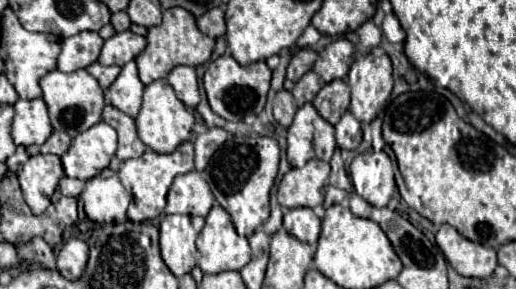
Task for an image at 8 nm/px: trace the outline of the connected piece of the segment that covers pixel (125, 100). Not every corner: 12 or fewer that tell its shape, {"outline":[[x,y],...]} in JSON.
{"outline":[[135,61],[123,65],[105,103],[137,117],[145,85]]}

